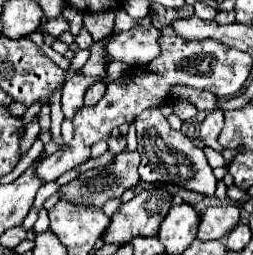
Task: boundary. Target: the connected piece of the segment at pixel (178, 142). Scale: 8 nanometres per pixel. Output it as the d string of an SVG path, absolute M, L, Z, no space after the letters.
M160 109L142 111L136 121L136 135L138 135L138 153L142 157L140 161L140 179L142 181L162 181L162 183L176 183L186 189L204 193L208 197L216 191L216 177L212 173L212 167L206 161L204 151L194 145L182 131L172 131L166 117L160 113Z

